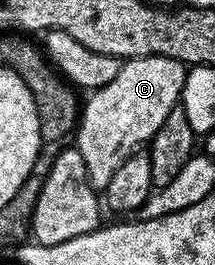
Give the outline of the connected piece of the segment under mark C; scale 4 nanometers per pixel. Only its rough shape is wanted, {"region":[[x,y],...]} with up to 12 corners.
{"region":[[133,57],[83,106],[93,189],[181,104],[186,66]]}

